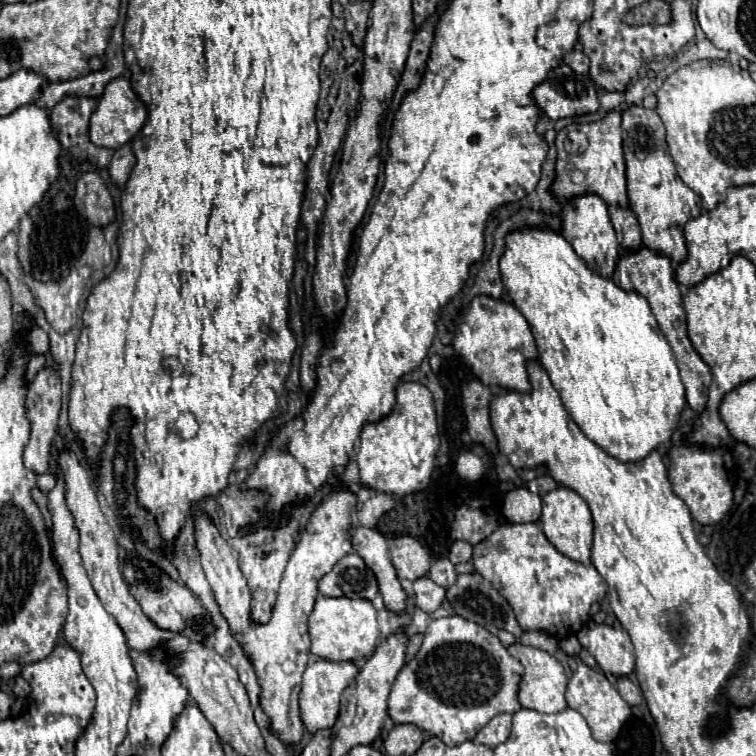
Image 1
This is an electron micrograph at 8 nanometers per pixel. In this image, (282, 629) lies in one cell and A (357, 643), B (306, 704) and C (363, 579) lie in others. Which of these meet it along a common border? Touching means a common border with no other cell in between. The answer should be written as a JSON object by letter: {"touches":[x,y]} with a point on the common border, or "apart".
{"A":{"touches":[307,626]},"B":{"touches":[299,695]},"C":{"touches":[330,570]}}

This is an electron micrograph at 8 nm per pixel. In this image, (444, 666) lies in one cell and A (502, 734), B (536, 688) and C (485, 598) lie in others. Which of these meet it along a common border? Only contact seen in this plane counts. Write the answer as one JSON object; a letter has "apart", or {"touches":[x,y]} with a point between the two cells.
{"A":{"touches":[490,720]},"B":{"touches":[521,675]},"C":{"touches":[474,621]}}

